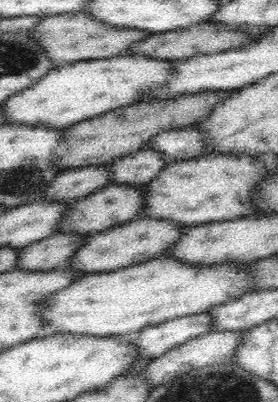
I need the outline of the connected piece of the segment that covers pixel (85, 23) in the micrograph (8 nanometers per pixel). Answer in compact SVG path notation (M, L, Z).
M78 11L46 17L38 27L32 29L30 35L40 43L40 47L44 47L44 51L52 61L68 64L124 55L132 44L146 40L151 34L133 28L109 27L108 24L101 24L101 21L94 16L89 16L86 11Z

